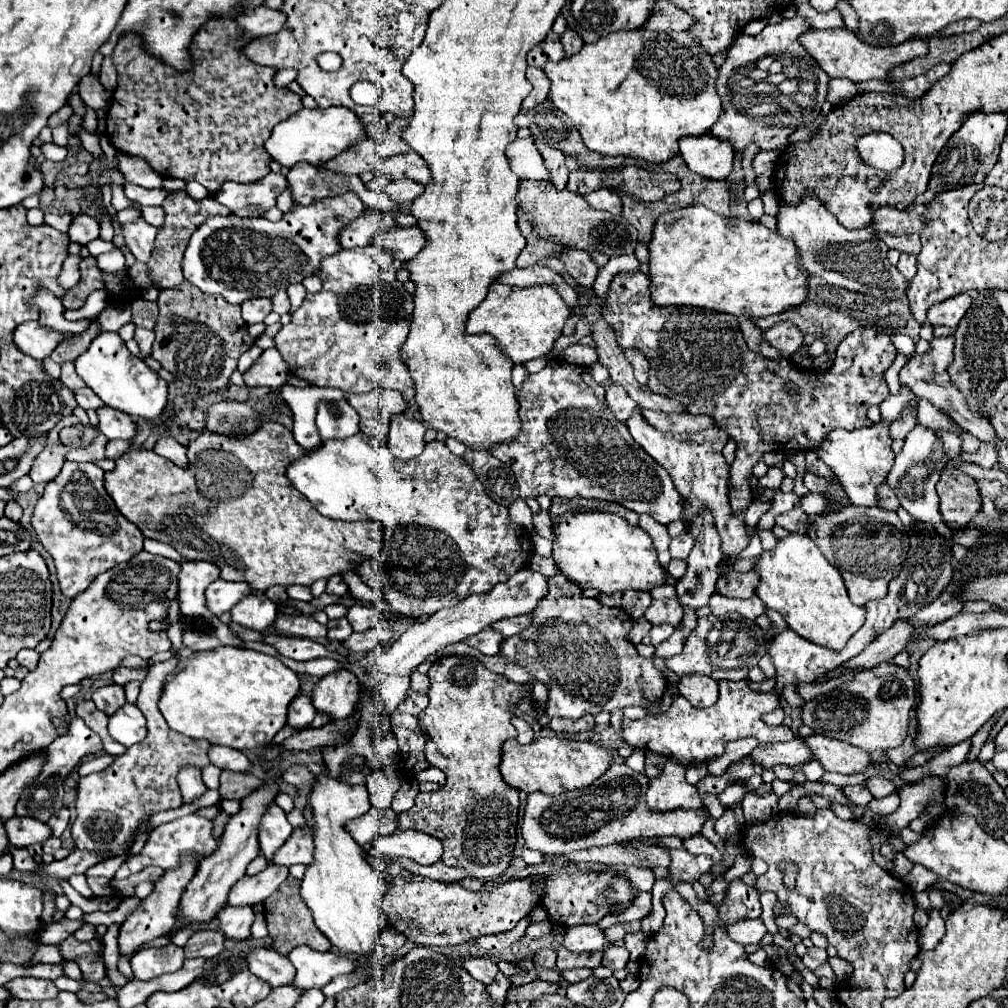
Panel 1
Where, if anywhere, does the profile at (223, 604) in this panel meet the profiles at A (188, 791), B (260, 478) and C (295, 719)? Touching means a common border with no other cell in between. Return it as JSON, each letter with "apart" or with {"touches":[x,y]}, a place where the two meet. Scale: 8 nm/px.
{"A":"apart","B":{"touches":[237,582]},"C":"apart"}

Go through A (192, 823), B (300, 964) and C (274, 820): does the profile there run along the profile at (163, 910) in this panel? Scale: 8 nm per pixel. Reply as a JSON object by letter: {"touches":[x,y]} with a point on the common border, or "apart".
{"A":{"touches":[179,858]},"B":"apart","C":"apart"}

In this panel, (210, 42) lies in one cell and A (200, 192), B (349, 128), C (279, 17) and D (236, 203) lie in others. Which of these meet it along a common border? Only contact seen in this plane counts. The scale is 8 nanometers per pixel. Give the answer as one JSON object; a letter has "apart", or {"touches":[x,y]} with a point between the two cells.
{"A":{"touches":[200,184]},"B":{"touches":[272,131]},"C":{"touches":[243,30]},"D":{"touches":[239,182]}}

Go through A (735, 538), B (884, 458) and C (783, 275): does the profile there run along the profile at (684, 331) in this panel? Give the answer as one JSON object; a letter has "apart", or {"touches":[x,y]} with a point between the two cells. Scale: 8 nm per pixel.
{"A":{"touches":[727,495]},"B":{"touches":[840,428]},"C":{"touches":[684,305]}}

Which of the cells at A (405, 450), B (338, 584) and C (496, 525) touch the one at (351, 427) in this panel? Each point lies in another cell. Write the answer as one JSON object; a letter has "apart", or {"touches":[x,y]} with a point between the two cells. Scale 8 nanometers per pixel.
{"A":"apart","B":"apart","C":{"touches":[341,439]}}

